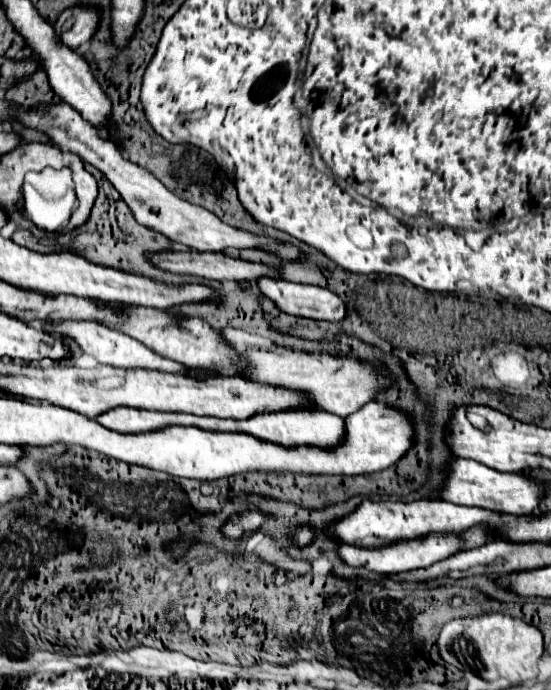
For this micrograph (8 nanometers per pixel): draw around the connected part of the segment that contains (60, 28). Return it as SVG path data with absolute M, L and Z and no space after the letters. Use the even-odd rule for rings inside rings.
M72 6L58 16L54 28L56 34L62 38L62 42L76 50L80 44L88 42L94 36L98 24L100 24L100 12L96 8Z

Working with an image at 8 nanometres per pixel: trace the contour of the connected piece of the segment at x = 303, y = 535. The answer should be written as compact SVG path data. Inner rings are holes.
M298 526L296 528L296 536L294 536L294 544L298 546L298 548L302 548L302 546L308 546L308 542L314 538L314 534L312 534L312 528L308 528L308 526Z

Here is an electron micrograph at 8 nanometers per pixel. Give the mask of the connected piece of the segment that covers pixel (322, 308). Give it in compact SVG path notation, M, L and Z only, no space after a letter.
M270 278L258 280L258 288L286 314L326 322L340 322L342 318L346 318L346 306L342 298L326 288Z

